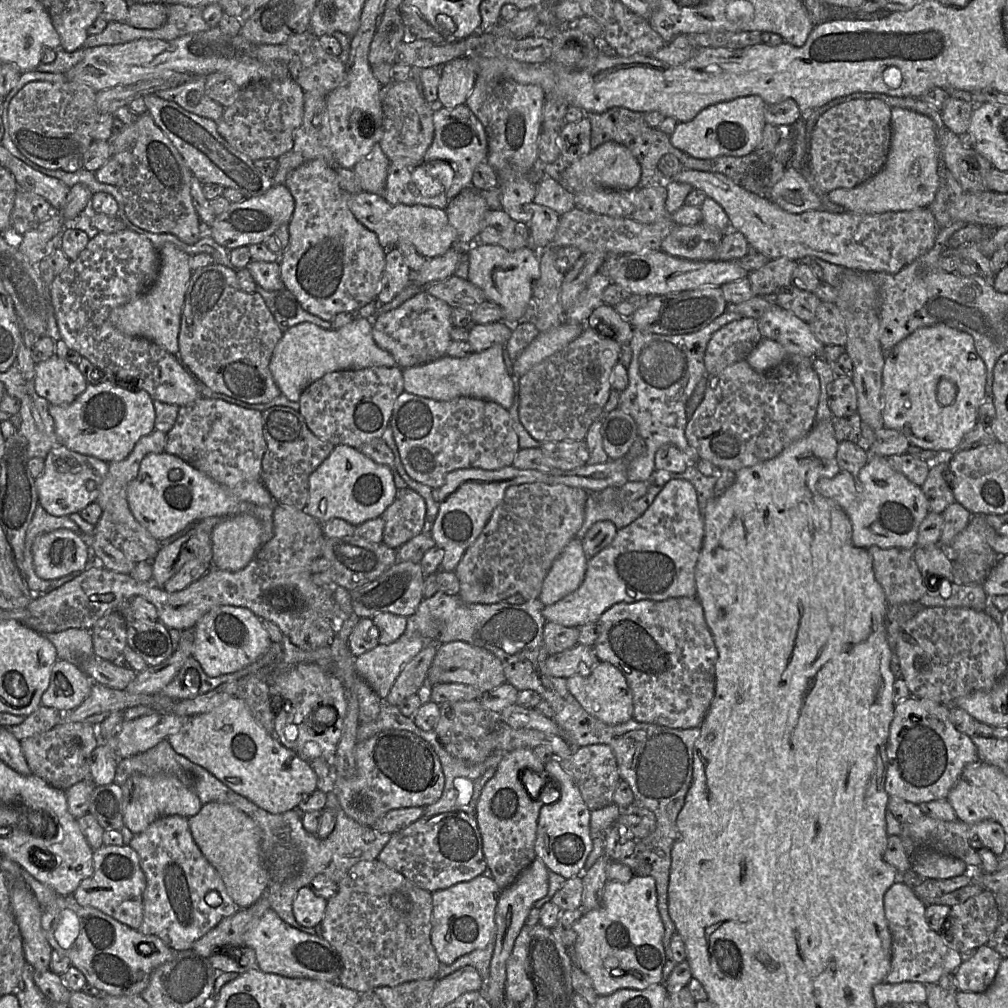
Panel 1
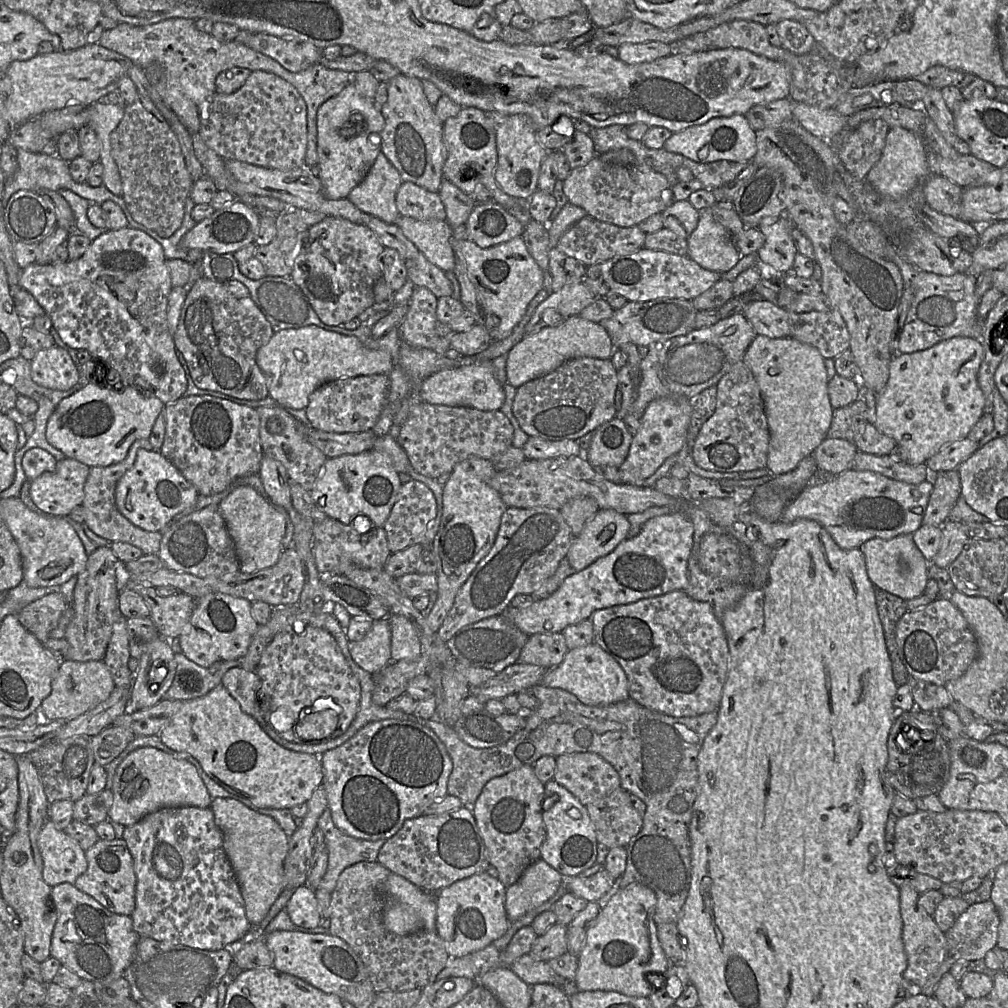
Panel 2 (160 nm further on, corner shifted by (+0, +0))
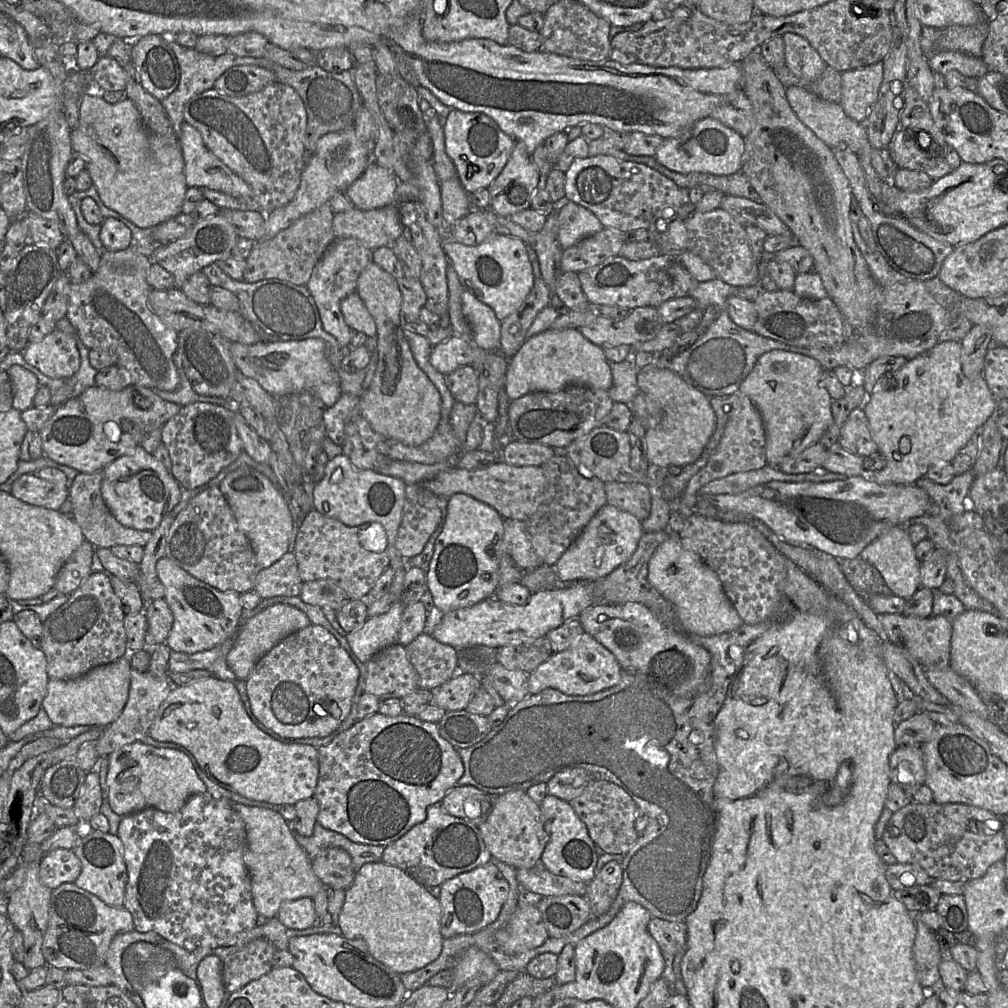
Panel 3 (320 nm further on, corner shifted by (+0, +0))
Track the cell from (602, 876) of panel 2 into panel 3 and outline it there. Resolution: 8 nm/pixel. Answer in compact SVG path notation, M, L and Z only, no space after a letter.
M544 866L530 869L516 869L516 877L522 887L542 896L584 896L588 884L553 874Z

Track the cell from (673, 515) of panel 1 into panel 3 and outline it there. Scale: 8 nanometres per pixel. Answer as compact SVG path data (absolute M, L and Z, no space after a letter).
M578 581L561 589L540 590L533 593L525 604L514 605L487 598L477 604L441 614L433 608L428 614L423 632L454 649L482 645L499 648L546 637L549 631L579 615L596 604L594 582Z

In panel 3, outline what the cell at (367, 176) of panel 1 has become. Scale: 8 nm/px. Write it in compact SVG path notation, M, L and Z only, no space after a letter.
M371 160L362 175L346 190L346 194L355 207L373 210L395 203L398 183L392 170Z

